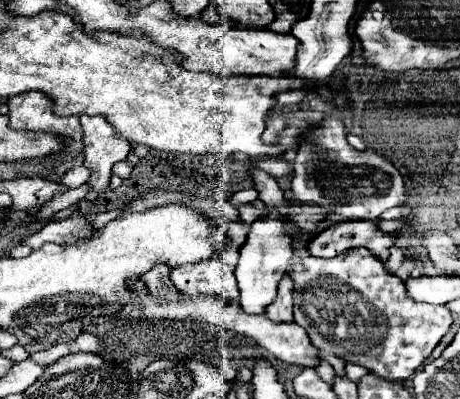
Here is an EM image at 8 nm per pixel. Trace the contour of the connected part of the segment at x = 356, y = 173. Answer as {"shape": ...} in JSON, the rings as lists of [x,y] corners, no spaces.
{"shape":[[[323,94],[323,98],[321,98],[321,96],[313,96],[313,98],[309,98],[309,100],[307,100],[307,108],[315,108],[315,110],[323,112],[323,114],[325,114],[325,120],[323,120],[323,124],[321,124],[319,128],[315,128],[315,132],[311,132],[311,136],[307,136],[307,140],[303,140],[303,144],[301,144],[299,150],[297,150],[297,158],[295,158],[295,162],[293,162],[295,178],[293,178],[293,184],[291,184],[293,198],[297,198],[297,200],[301,200],[301,202],[309,202],[309,204],[317,204],[317,206],[331,208],[335,214],[341,214],[341,216],[345,216],[345,218],[349,218],[349,220],[377,220],[387,208],[401,206],[401,204],[407,202],[407,198],[409,198],[409,188],[405,186],[405,180],[403,180],[401,172],[399,172],[389,160],[385,160],[383,156],[375,154],[375,152],[371,152],[371,150],[367,150],[367,152],[357,152],[357,150],[353,150],[353,148],[349,146],[349,142],[345,140],[345,126],[343,126],[343,122],[335,116],[335,108],[333,108],[333,104],[331,104],[329,100],[325,100],[325,94]]]}

